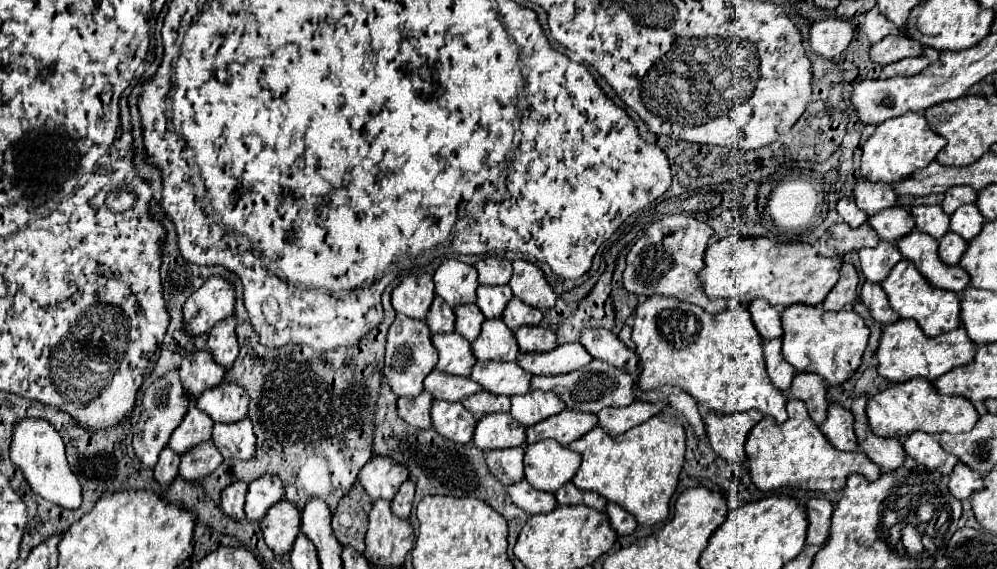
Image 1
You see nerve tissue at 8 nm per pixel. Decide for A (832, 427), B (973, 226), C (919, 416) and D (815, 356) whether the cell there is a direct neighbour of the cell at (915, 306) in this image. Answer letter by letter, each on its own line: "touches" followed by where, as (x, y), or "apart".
A: apart
B: apart
C: apart
D: apart

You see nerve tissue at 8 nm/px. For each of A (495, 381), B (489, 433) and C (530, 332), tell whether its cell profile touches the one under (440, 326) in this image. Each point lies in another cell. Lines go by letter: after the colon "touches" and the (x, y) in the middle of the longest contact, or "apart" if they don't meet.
A: apart
B: apart
C: apart

